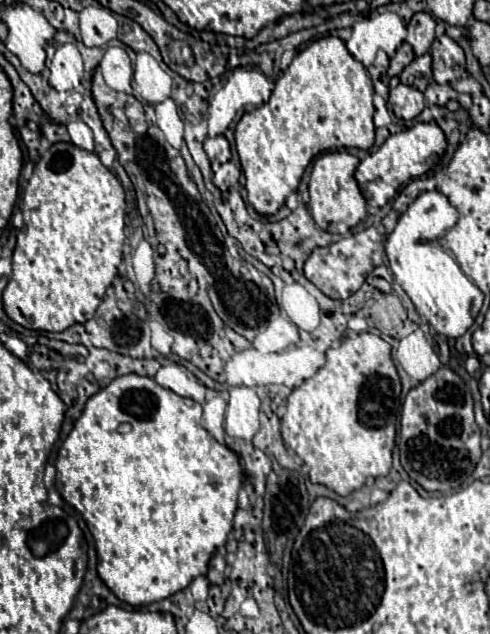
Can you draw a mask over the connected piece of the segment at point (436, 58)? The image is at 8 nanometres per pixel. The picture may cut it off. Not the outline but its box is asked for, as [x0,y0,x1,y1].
[431,42,465,84]

